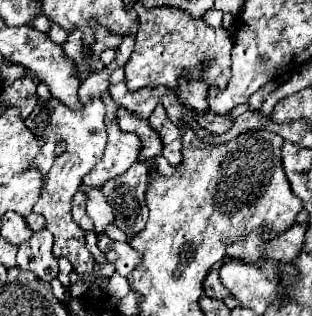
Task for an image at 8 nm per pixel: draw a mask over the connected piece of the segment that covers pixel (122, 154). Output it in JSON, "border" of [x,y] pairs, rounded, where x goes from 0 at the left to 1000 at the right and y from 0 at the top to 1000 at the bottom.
{"border":[[[353,301],[333,307],[333,332],[340,332],[333,383],[340,383],[340,415],[346,415],[346,459],[327,503],[269,560],[269,585],[308,592],[308,598],[321,598],[359,560],[397,554],[410,528],[442,509],[442,491],[455,478],[455,453],[436,427],[385,415],[372,389],[378,332],[359,320]]]}

